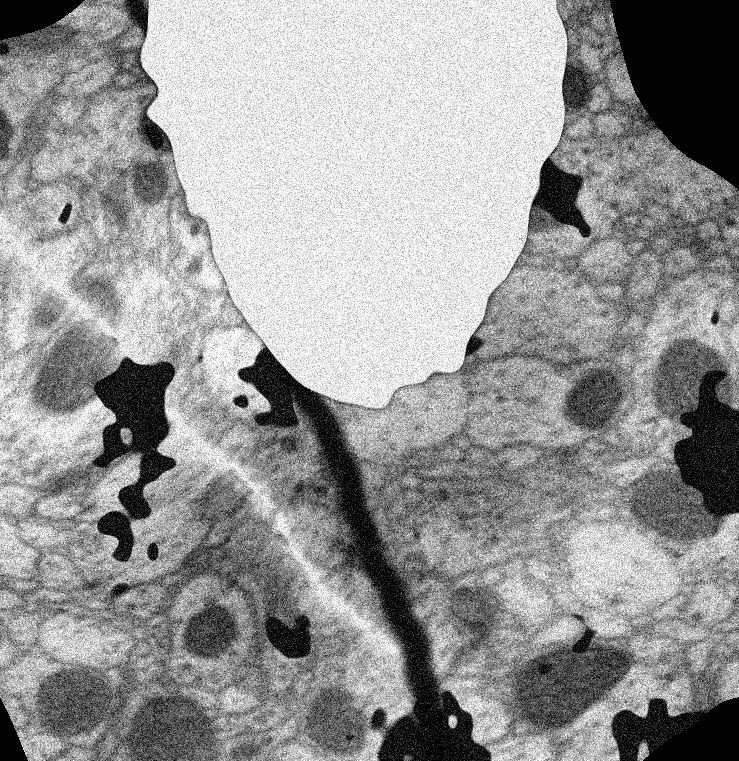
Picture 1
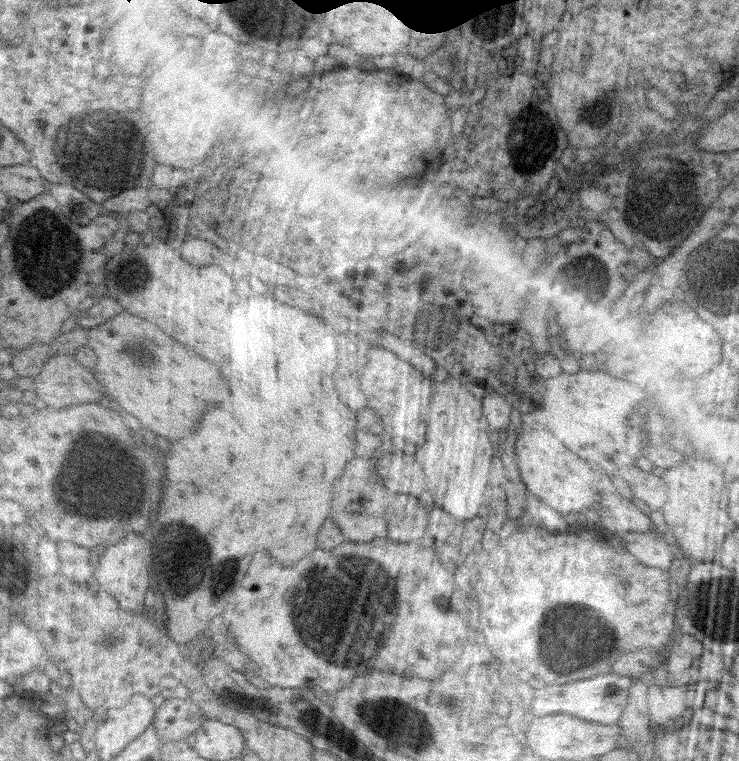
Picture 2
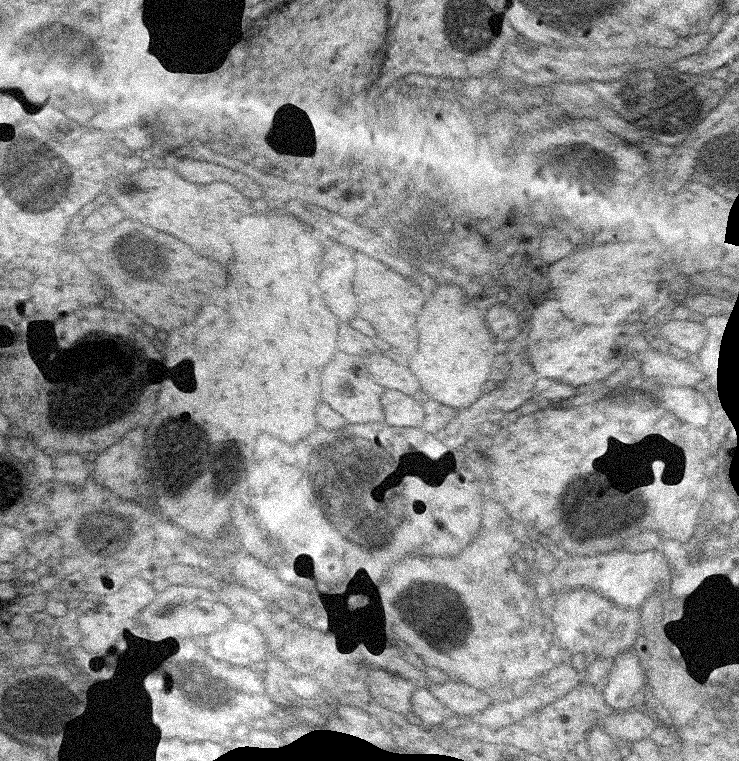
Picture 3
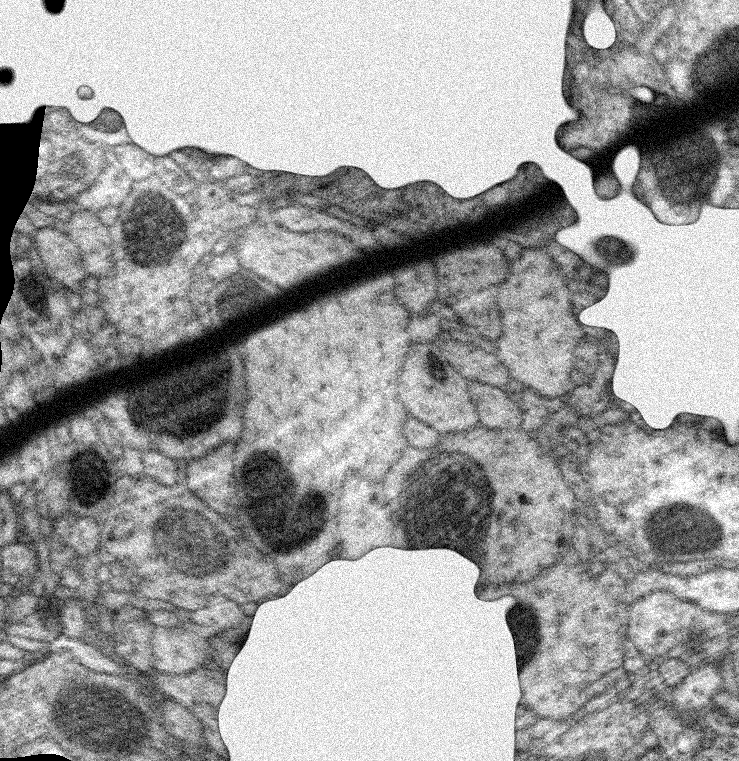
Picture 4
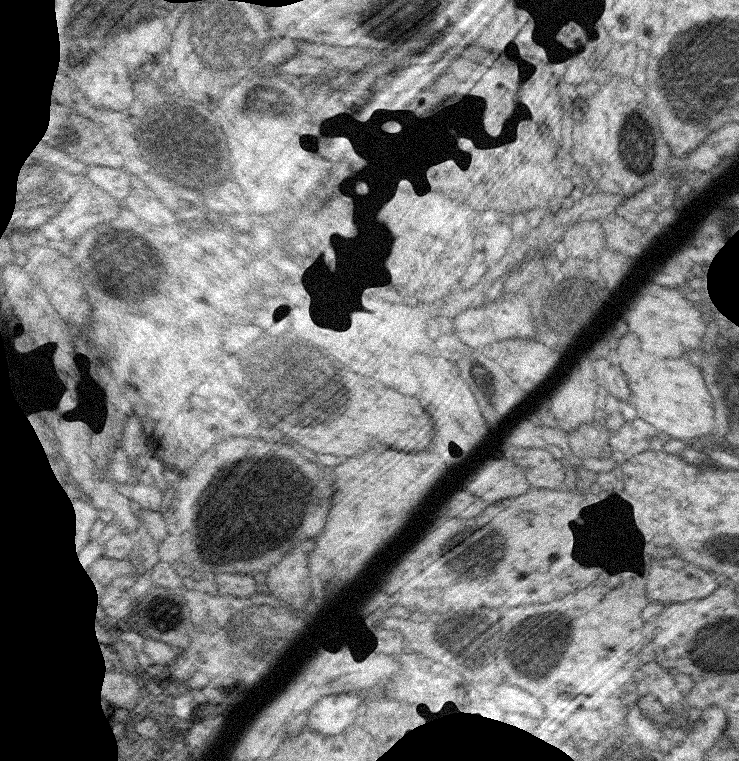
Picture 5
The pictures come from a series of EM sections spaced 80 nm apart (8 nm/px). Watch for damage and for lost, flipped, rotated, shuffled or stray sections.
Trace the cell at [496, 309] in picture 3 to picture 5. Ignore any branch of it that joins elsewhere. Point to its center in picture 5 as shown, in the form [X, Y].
[608, 376]

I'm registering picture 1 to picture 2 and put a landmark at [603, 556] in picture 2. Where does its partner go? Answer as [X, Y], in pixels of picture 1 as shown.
[53, 468]

